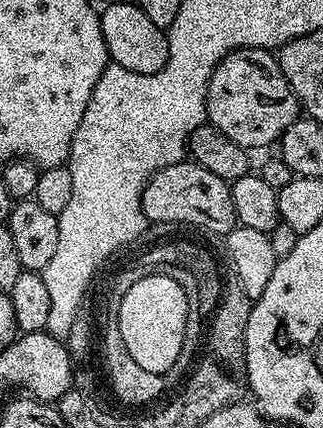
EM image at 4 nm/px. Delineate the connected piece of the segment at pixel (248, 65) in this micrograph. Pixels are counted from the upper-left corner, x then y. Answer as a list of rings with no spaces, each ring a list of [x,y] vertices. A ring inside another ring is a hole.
[[[237,48],[217,63],[208,82],[206,120],[248,151],[276,144],[299,117],[299,100],[283,76],[276,56],[266,48]]]

